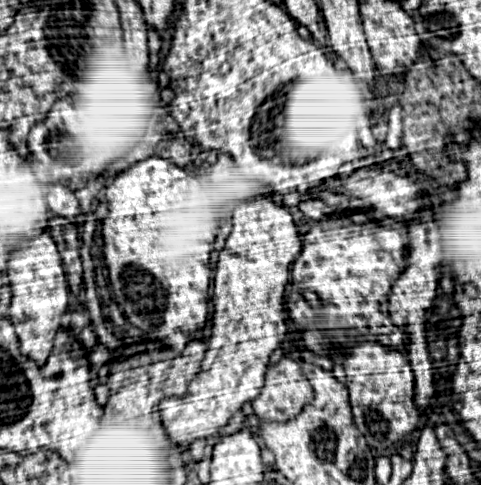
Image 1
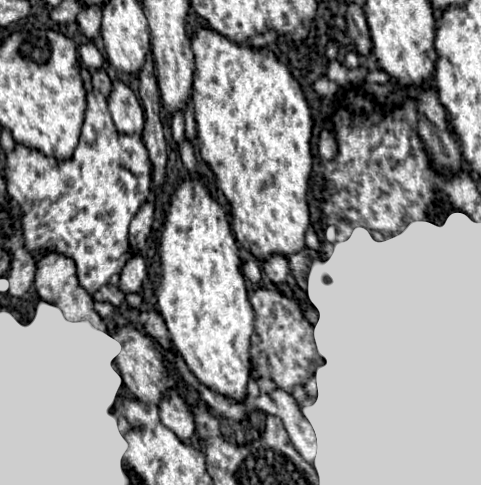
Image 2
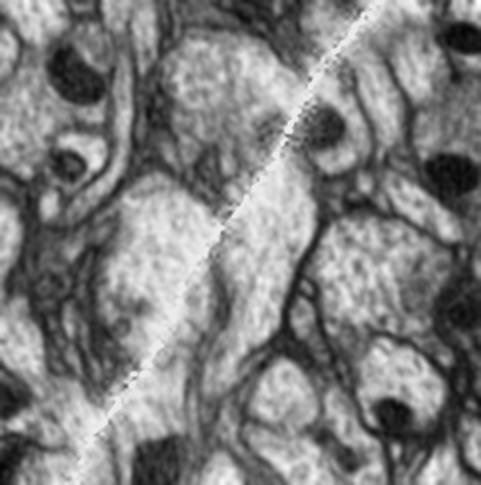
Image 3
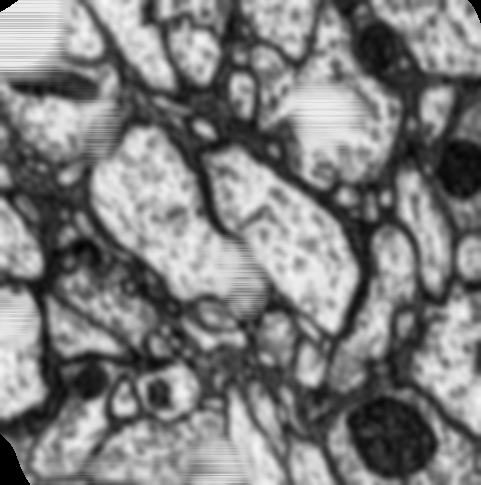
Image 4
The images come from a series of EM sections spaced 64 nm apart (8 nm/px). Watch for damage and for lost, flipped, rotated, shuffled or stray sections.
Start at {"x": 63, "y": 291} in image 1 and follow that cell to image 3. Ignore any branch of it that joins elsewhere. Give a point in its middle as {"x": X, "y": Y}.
{"x": 18, "y": 339}

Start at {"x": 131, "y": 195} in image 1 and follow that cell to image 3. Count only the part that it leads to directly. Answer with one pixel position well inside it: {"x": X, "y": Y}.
{"x": 155, "y": 272}

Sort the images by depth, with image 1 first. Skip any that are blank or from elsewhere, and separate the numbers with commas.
1, 3, 4, 2

